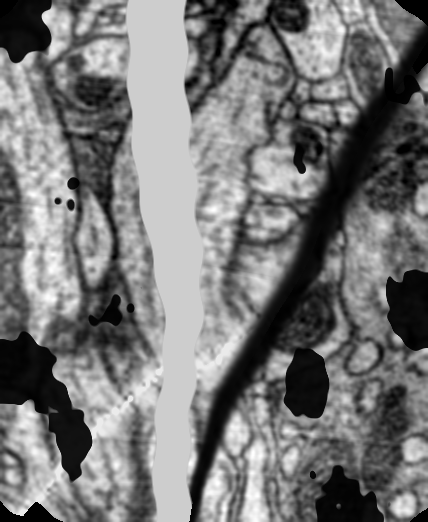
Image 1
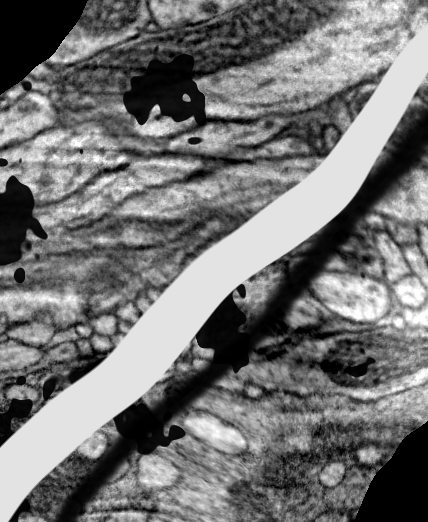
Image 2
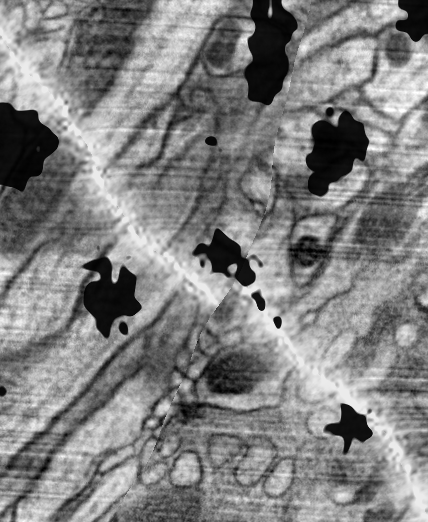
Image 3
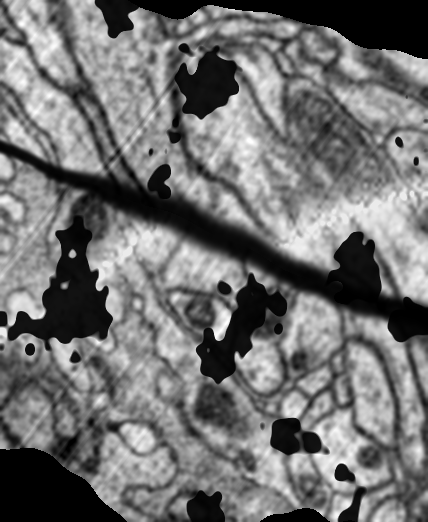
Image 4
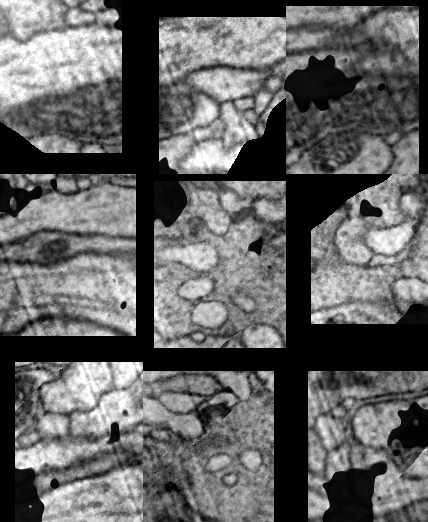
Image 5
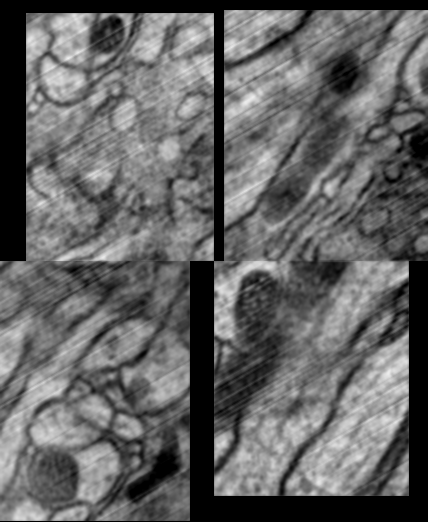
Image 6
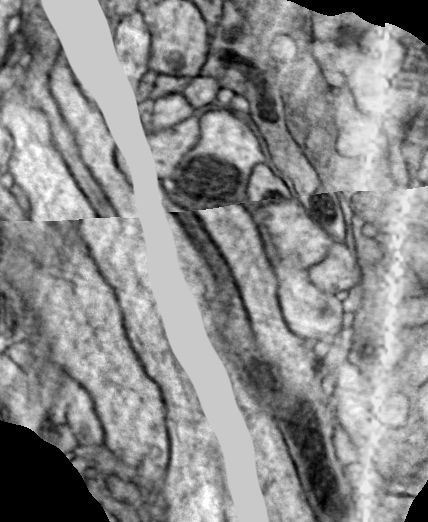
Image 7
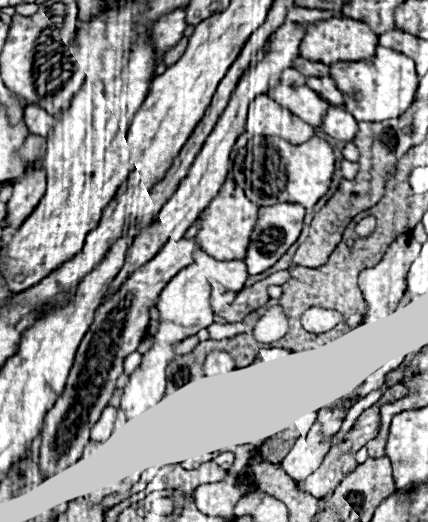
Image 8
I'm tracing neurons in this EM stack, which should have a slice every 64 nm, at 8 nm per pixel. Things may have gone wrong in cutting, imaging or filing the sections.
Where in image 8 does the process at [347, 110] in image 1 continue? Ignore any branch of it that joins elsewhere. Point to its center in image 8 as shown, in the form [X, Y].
[341, 125]

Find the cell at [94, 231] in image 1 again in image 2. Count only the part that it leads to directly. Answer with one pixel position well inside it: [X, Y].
[214, 139]

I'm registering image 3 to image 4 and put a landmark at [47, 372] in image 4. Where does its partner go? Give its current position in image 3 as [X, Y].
[387, 389]

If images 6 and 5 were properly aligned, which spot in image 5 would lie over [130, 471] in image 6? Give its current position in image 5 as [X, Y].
[360, 399]

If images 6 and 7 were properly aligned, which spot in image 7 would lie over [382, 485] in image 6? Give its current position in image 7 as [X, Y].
[235, 281]

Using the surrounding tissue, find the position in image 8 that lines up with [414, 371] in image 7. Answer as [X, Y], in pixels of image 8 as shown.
[207, 498]

